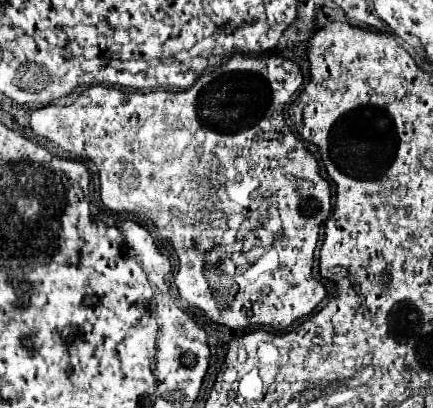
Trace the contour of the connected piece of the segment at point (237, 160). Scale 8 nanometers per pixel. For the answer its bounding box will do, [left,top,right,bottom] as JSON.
[25,54,331,330]

